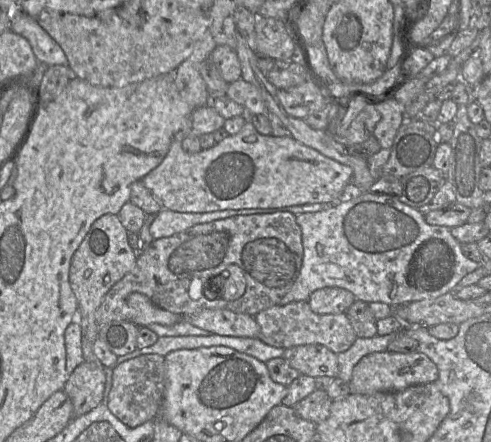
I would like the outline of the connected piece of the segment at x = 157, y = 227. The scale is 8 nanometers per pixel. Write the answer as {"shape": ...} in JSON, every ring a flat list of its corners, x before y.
{"shape":[[162,209,157,213,150,226,150,234,153,239,156,240,181,233,198,224,209,223,234,216,268,213,269,211,259,211,259,209,224,210,208,213,181,213]]}

